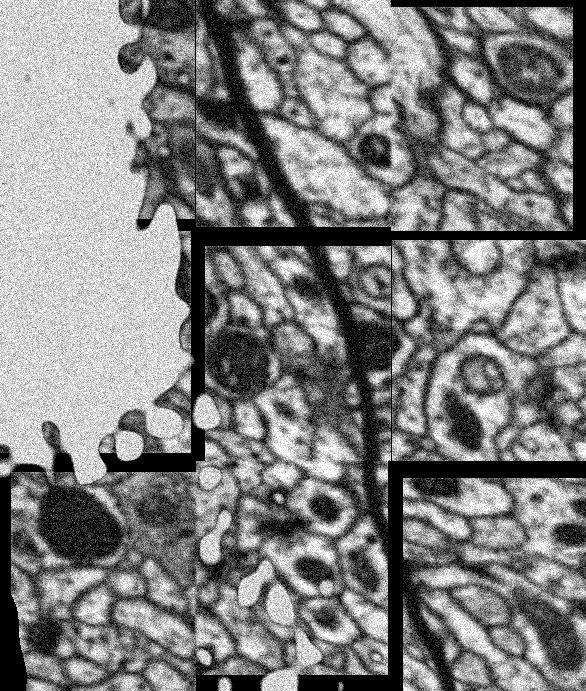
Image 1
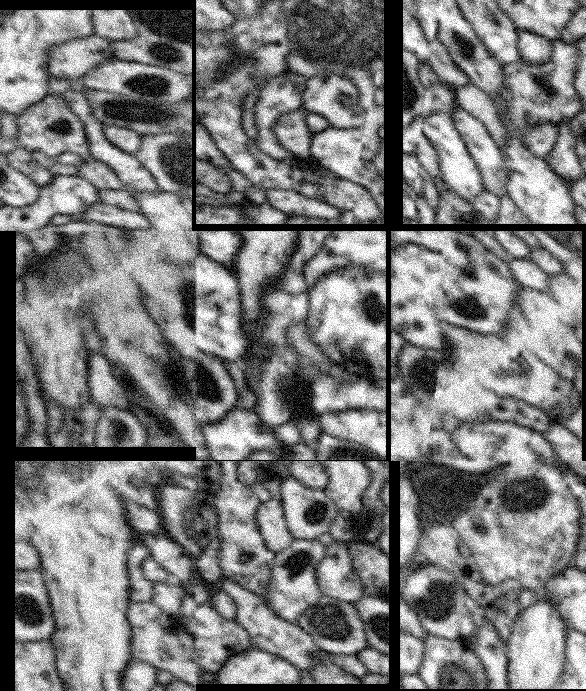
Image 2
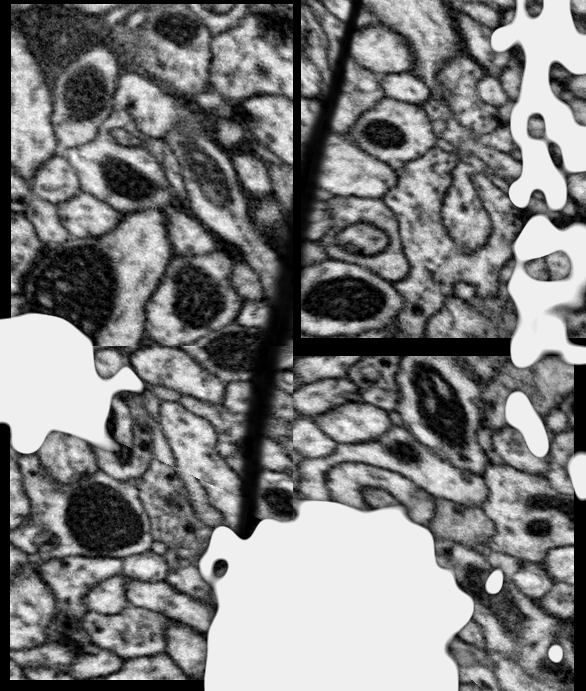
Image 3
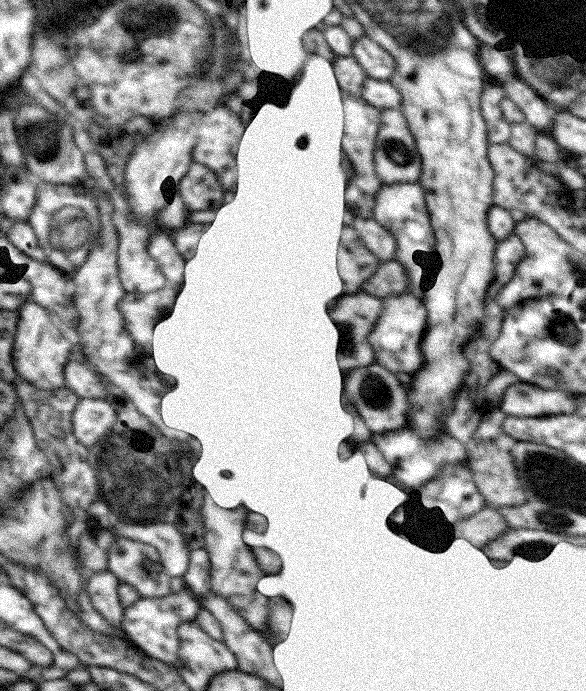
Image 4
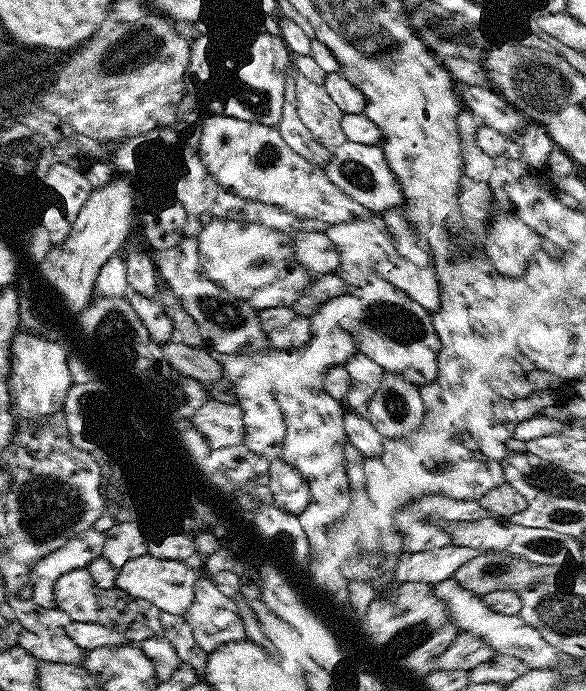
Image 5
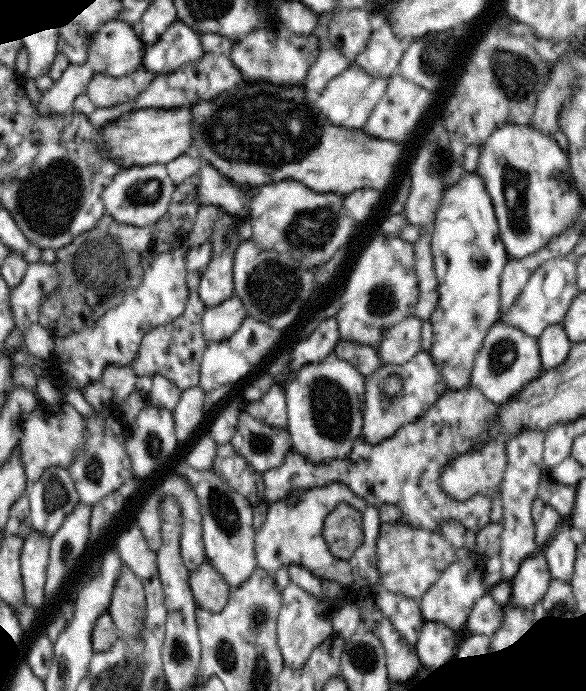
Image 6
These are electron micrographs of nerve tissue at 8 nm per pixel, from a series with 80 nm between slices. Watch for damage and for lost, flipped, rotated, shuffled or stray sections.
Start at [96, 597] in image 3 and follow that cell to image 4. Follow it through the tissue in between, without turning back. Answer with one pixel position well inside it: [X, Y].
[104, 594]

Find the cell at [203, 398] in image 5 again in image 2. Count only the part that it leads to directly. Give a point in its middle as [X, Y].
[442, 98]

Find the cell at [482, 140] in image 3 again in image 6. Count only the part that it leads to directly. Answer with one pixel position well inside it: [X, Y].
[560, 496]

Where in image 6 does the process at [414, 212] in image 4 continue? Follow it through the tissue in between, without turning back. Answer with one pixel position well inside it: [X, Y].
[421, 384]

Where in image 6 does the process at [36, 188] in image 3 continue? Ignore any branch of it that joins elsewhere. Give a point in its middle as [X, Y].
[382, 55]

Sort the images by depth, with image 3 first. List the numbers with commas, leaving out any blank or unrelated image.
3, 1, 6, 5, 2, 4

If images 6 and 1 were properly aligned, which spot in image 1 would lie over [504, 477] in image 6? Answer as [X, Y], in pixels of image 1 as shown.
[480, 203]

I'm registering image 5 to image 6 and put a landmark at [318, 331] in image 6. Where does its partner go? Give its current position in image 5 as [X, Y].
[271, 329]

